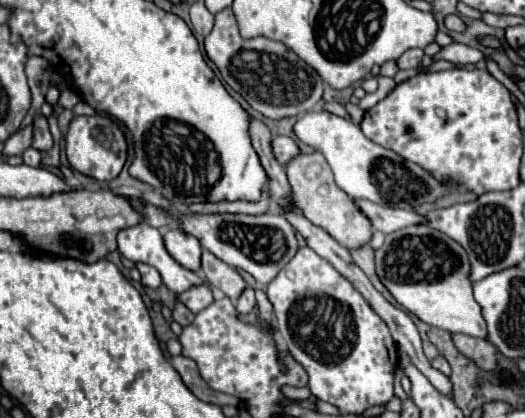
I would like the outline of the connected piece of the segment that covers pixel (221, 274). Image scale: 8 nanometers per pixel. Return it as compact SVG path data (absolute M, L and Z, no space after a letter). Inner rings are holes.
M208 251L202 253L202 273L212 287L220 289L232 301L236 301L242 295L242 291L246 289L246 281L238 275L238 271L234 267L226 265L224 261L216 259Z

